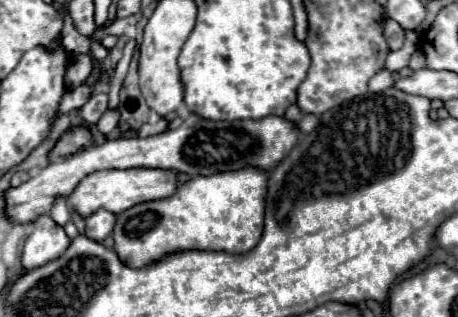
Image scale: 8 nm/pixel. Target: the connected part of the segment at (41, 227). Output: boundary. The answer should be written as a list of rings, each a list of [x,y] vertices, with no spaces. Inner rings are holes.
[[[48,215],[38,217],[32,223],[32,233],[28,235],[22,251],[24,269],[36,269],[48,261],[60,257],[70,245],[66,231],[54,223]]]

